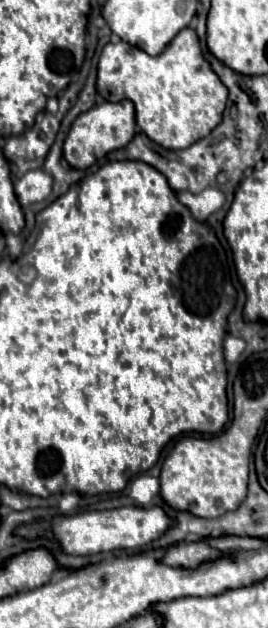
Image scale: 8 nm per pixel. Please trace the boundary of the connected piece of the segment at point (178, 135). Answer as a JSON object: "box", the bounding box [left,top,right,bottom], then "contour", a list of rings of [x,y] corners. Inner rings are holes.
{"box":[97,28,227,150],"contour":[[[183,28],[157,56],[149,56],[127,42],[109,42],[99,56],[97,92],[109,102],[131,100],[141,132],[171,150],[187,148],[209,136],[221,122],[227,102],[227,88],[211,72],[201,54],[197,34],[191,28]]]}

